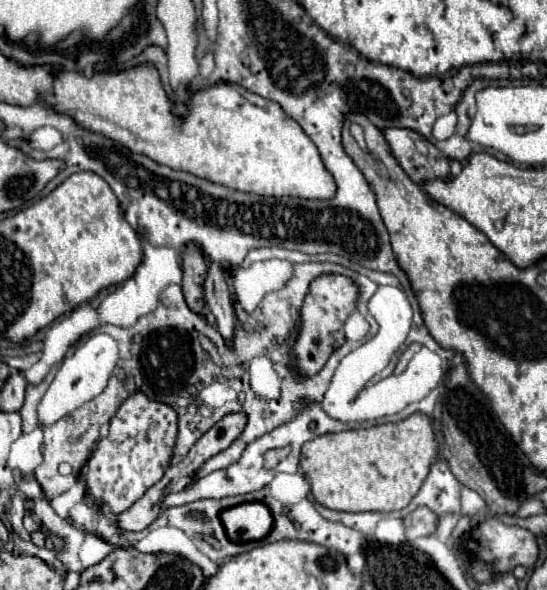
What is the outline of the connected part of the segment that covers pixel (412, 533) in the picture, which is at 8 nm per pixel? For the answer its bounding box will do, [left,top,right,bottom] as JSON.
[405,507,437,537]

